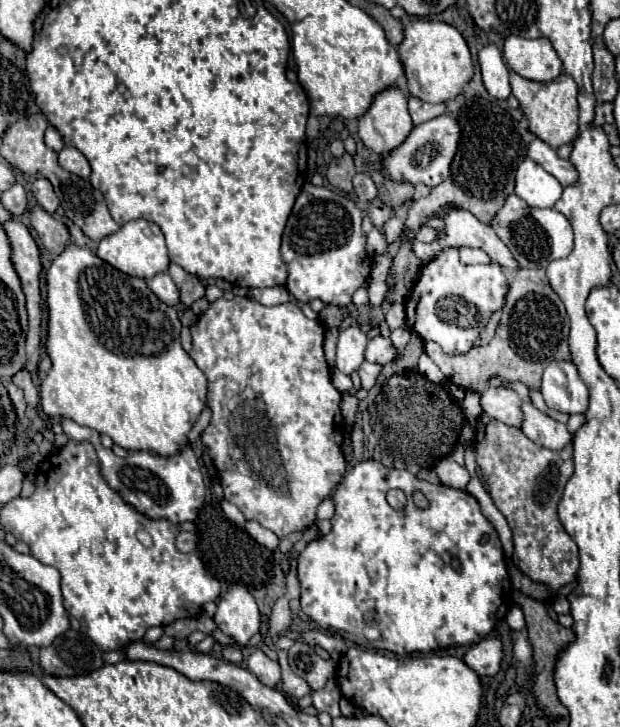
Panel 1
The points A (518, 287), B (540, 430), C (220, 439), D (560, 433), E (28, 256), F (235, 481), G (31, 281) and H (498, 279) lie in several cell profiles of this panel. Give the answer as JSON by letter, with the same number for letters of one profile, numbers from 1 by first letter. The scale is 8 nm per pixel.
{"A":1,"B":2,"C":3,"D":2,"E":4,"F":3,"G":4,"H":5}

